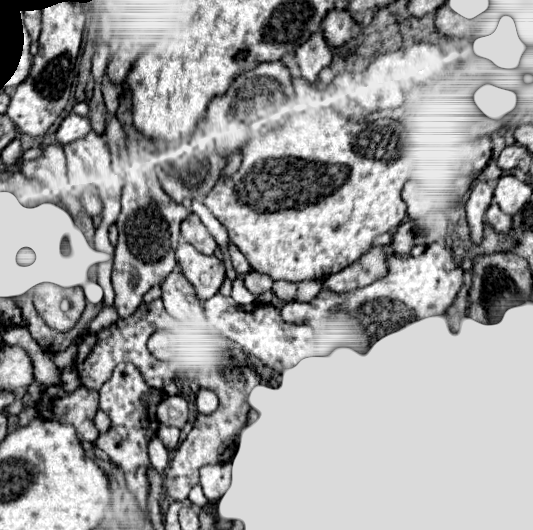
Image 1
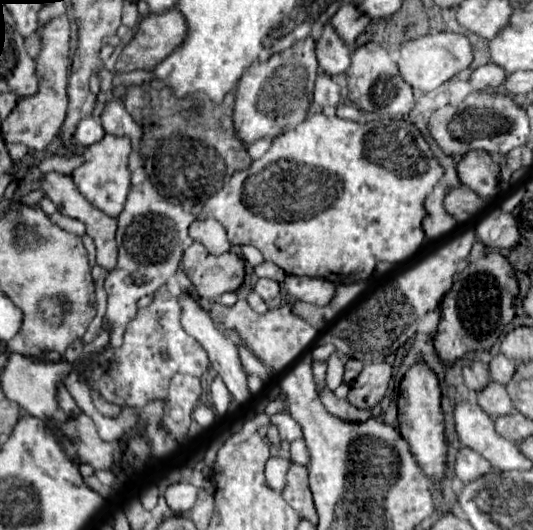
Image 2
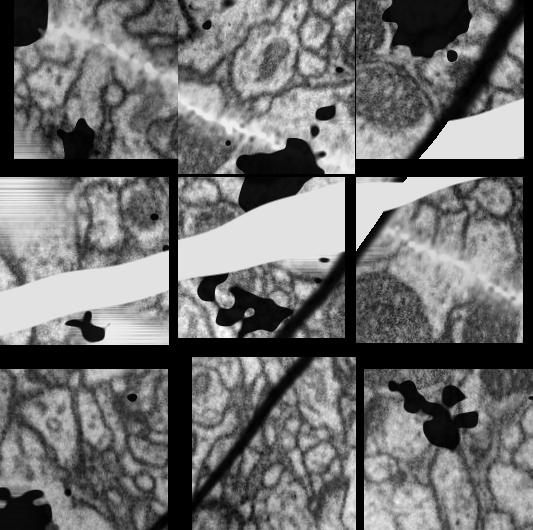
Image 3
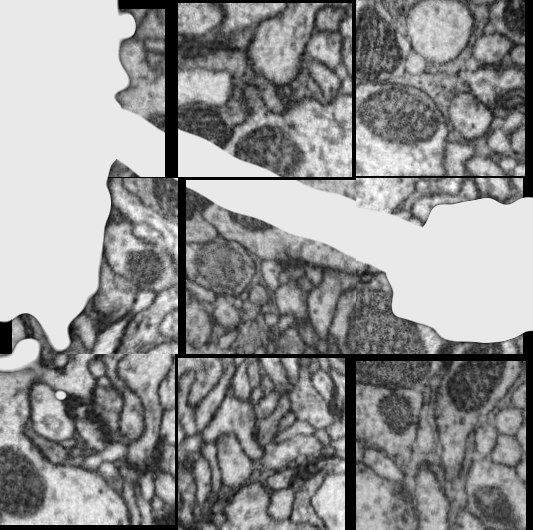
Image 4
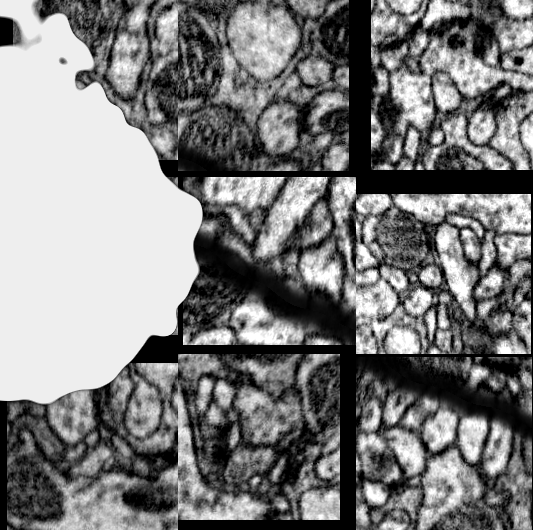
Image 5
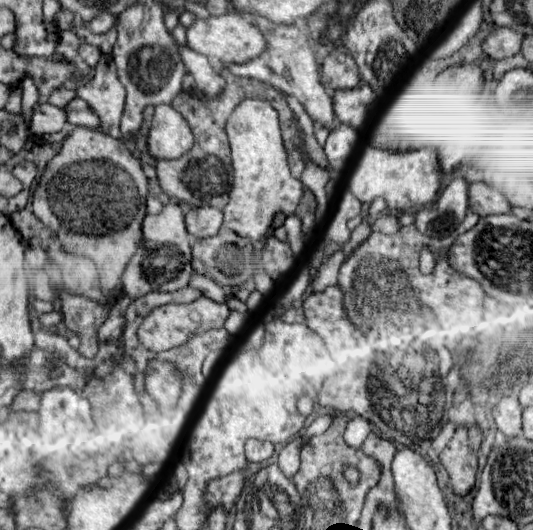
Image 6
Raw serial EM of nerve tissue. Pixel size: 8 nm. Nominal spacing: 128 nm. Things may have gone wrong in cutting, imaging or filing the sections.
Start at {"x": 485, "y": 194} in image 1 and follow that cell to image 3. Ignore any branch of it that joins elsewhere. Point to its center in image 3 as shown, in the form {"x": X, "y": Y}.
{"x": 383, "y": 314}

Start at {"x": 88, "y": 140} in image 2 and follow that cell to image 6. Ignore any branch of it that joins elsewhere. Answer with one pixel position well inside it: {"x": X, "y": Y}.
{"x": 105, "y": 96}

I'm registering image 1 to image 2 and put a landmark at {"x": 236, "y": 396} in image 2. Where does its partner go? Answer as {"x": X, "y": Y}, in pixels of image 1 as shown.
{"x": 228, "y": 380}

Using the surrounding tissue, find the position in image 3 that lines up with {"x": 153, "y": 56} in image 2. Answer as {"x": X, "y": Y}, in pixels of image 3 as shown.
{"x": 155, "y": 22}

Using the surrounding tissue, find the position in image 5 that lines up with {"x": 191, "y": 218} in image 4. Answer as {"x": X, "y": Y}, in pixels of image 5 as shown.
{"x": 207, "y": 328}

